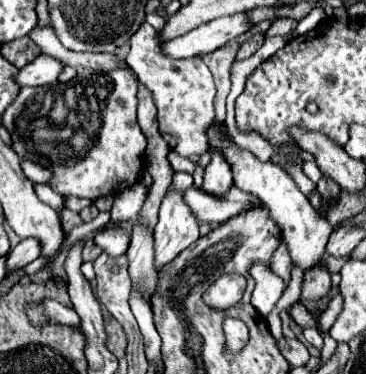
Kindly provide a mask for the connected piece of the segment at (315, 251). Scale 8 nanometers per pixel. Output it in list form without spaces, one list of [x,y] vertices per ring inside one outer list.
[[[214,126],[208,130],[208,138],[210,138],[210,148],[222,150],[224,156],[226,156],[226,160],[230,162],[230,168],[232,168],[232,174],[234,174],[234,184],[240,190],[258,196],[268,206],[270,218],[282,230],[282,238],[288,244],[288,252],[290,252],[290,258],[292,258],[294,266],[304,268],[304,272],[308,268],[316,268],[316,264],[320,264],[320,260],[324,260],[324,256],[326,256],[324,248],[326,248],[328,236],[332,234],[332,226],[328,224],[328,220],[322,218],[312,208],[312,204],[308,202],[308,198],[296,188],[296,182],[282,168],[274,166],[272,162],[260,162],[250,152],[236,148],[234,142],[222,140],[216,134]]]

